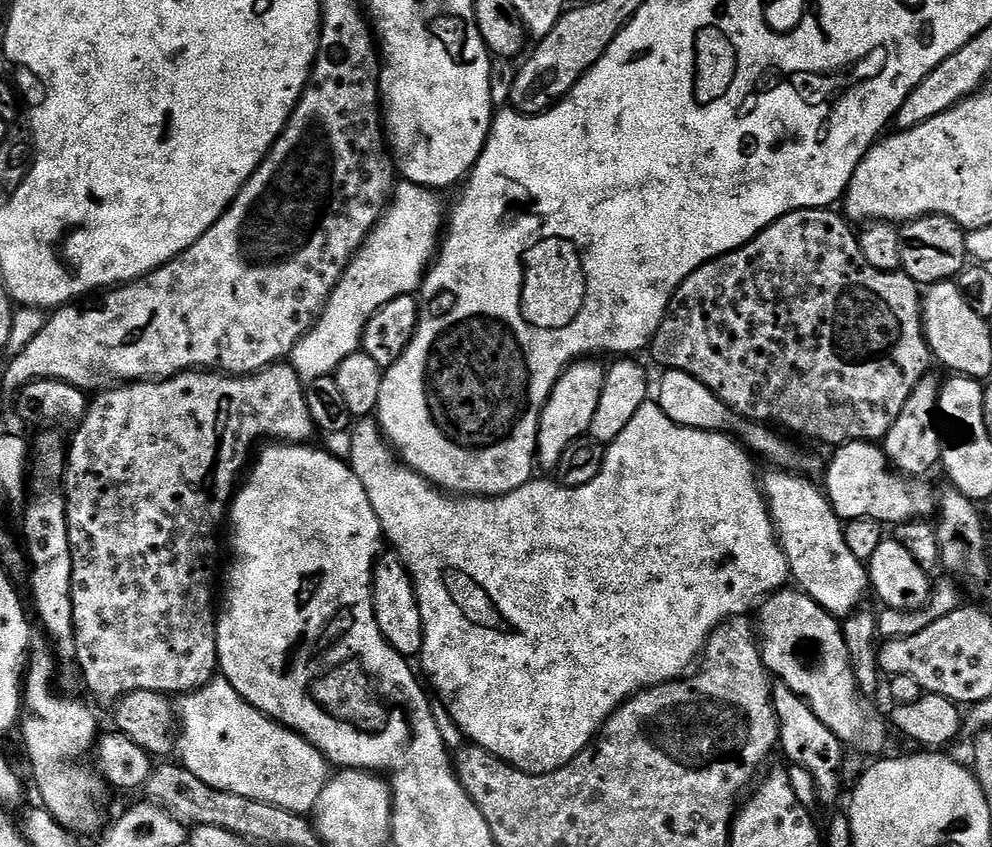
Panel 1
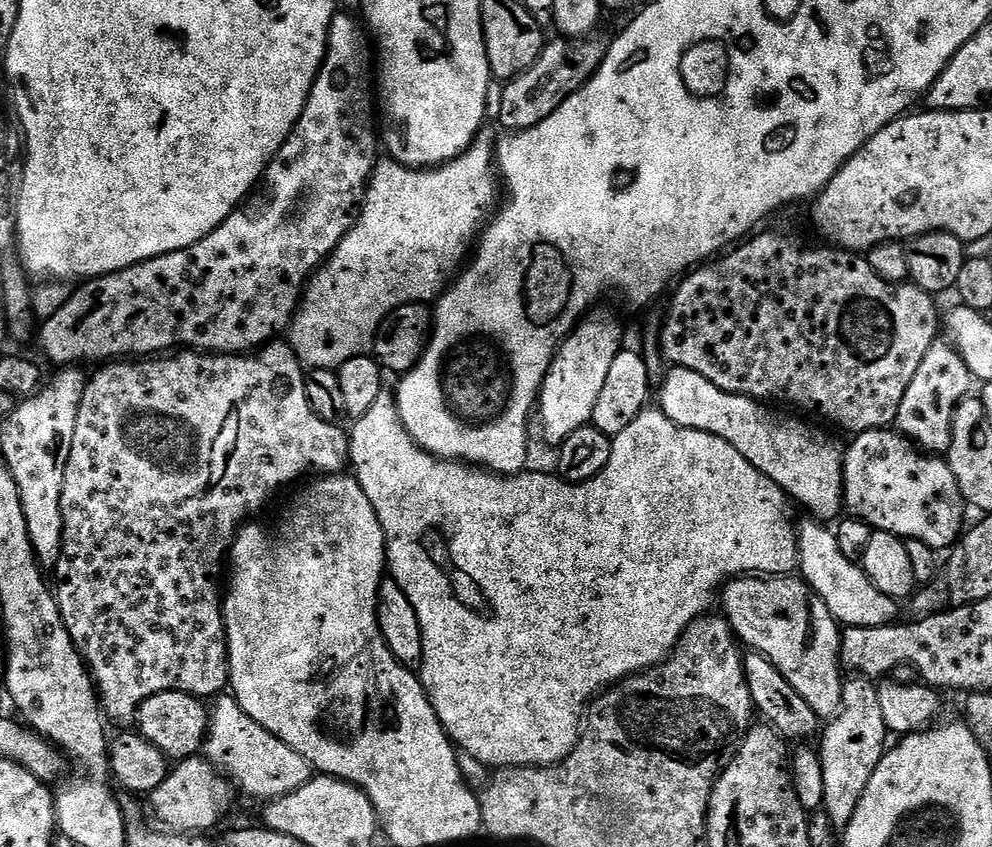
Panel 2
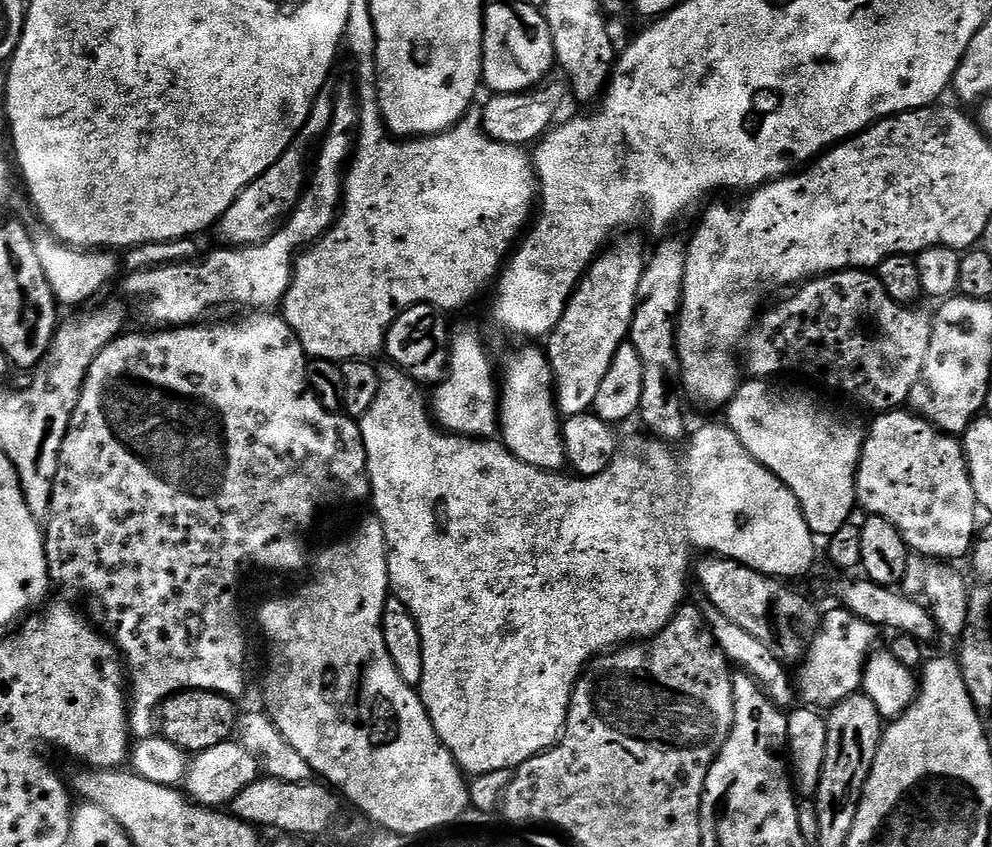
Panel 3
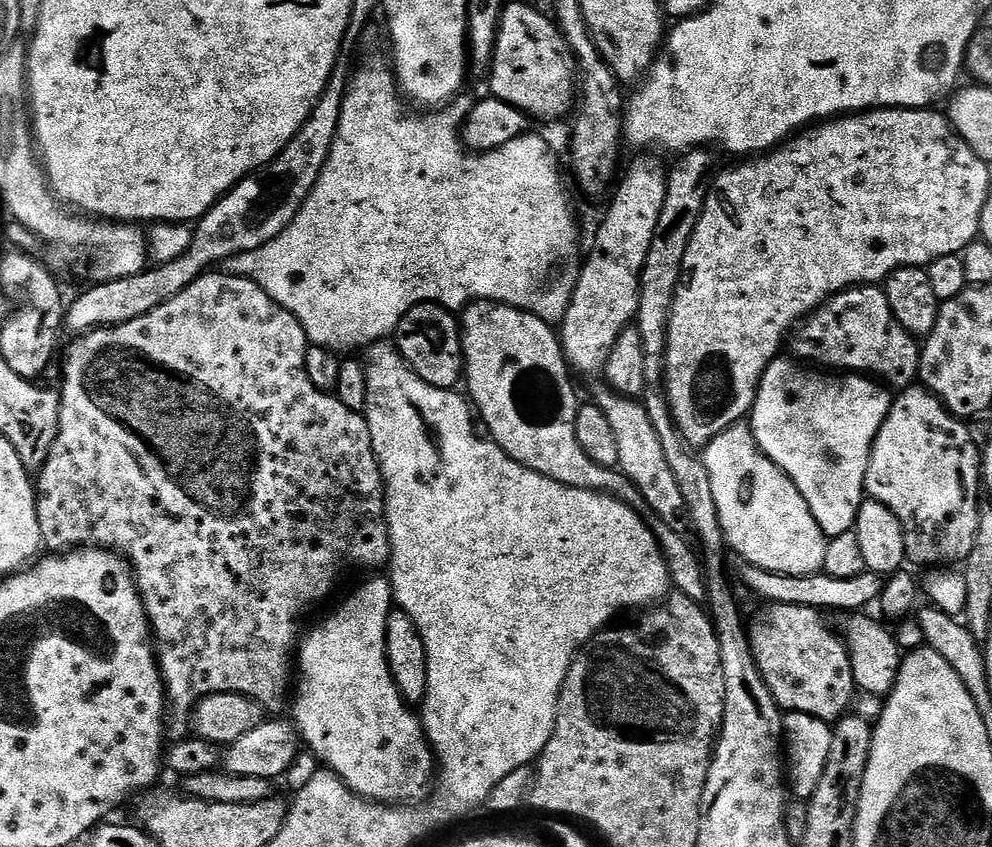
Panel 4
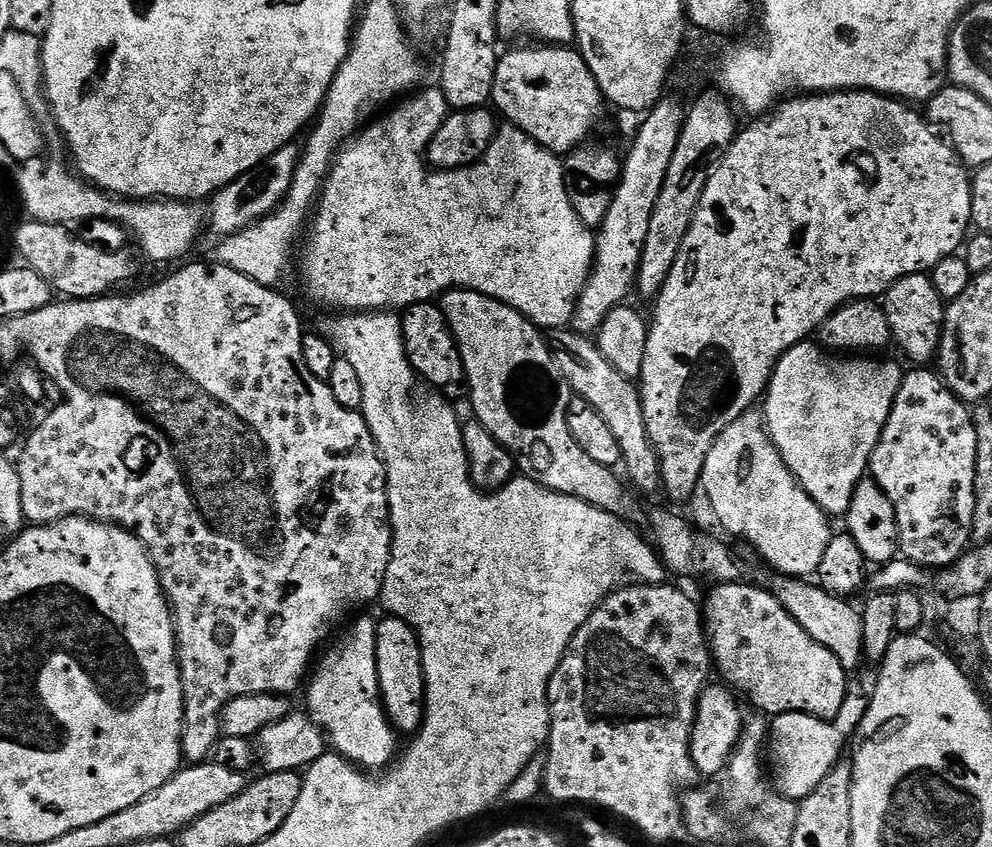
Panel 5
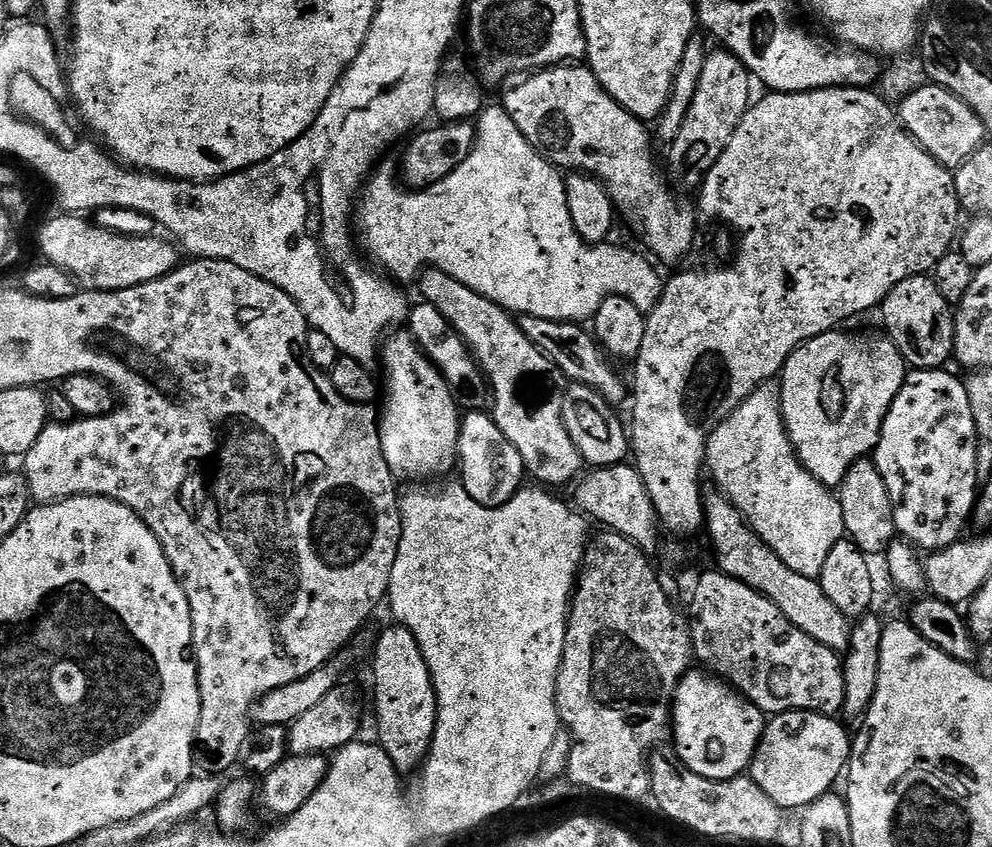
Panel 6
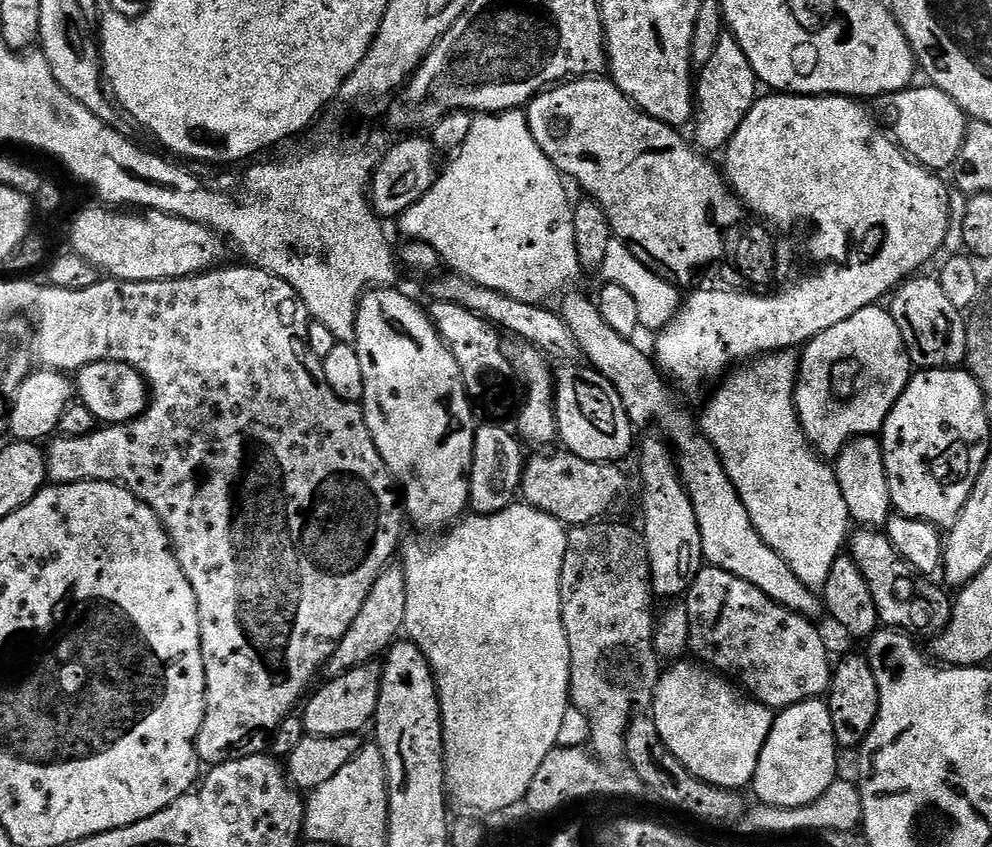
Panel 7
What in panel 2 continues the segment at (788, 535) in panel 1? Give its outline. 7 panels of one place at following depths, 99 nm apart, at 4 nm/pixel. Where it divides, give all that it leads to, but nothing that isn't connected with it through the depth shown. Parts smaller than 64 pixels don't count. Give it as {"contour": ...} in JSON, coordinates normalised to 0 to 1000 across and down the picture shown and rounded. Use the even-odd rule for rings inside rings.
{"contour":[[[810,612],[802,629],[802,659],[804,675],[822,704],[833,711],[833,720],[851,741],[884,741],[904,731],[905,710],[889,701],[864,662],[853,659],[845,649],[845,635],[834,617],[822,612]]]}

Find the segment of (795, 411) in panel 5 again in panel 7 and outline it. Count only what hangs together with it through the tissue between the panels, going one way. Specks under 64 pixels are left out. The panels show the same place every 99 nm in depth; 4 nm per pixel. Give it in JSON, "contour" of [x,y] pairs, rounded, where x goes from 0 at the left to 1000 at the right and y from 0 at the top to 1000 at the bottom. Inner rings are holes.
{"contour":[[[894,362],[870,364],[861,371],[861,375],[853,375],[853,380],[837,385],[837,390],[815,403],[806,420],[806,436],[802,443],[802,488],[813,517],[828,538],[842,541],[855,521],[890,511],[897,484],[920,443],[921,431],[915,421],[913,404],[909,404],[905,380],[901,380]]]}

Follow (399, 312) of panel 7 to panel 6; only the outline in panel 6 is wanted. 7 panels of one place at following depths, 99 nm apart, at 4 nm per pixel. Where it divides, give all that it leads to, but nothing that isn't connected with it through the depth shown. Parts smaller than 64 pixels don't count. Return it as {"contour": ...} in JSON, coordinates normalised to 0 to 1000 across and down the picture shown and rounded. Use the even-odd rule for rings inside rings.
{"contour":[[[403,391],[392,396],[385,411],[391,469],[382,492],[383,521],[400,568],[431,567],[444,556],[457,555],[461,547],[466,483],[460,478],[461,464],[423,412],[414,392]]]}

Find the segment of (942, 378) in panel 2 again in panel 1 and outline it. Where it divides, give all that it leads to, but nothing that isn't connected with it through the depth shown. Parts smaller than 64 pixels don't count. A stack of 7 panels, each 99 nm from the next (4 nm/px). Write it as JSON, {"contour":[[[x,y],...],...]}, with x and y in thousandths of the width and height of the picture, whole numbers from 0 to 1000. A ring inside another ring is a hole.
{"contour":[[[943,442],[930,444],[925,451],[925,456],[921,456],[921,465],[917,465],[917,470],[913,470],[913,479],[909,479],[909,489],[905,489],[905,494],[901,497],[896,510],[891,515],[889,528],[892,538],[895,540],[895,547],[904,558],[910,560],[916,564],[934,563],[934,557],[940,557],[949,547],[948,537],[952,530],[950,521],[950,510],[946,504],[946,488],[948,484],[948,456],[949,445]]]}

